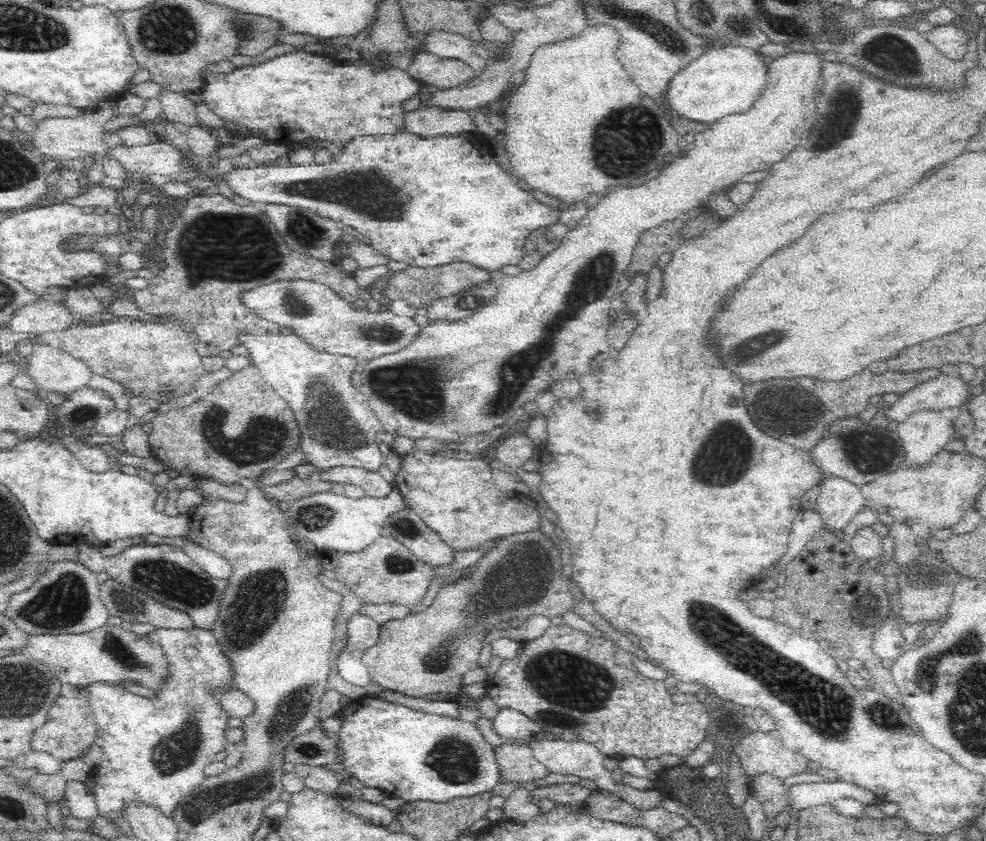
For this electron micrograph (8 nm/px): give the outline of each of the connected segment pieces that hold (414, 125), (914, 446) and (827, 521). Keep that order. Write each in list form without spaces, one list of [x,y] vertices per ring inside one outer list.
[[[429,106],[405,113],[401,130],[421,137],[436,136],[438,133],[477,132],[471,112]]]
[[[950,407],[942,410],[919,408],[897,424],[906,459],[905,466],[924,466],[932,462],[946,444],[956,436],[954,422],[962,409]]]
[[[824,475],[817,485],[818,513],[821,515],[823,526],[842,532],[865,506],[861,487],[832,475]]]

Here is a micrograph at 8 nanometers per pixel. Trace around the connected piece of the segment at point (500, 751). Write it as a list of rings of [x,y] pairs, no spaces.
[[[505,741],[501,746],[494,747],[494,751],[503,782],[530,786],[530,780],[543,777],[547,773],[546,765],[536,760],[527,744]]]

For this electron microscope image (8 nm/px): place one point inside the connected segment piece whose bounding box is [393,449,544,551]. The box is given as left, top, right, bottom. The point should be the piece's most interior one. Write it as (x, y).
(458, 498)

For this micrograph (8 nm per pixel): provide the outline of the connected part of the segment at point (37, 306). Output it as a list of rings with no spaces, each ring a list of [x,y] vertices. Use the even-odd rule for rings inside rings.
[[[39,298],[14,312],[7,328],[12,332],[42,334],[73,326],[76,316],[64,302]]]

